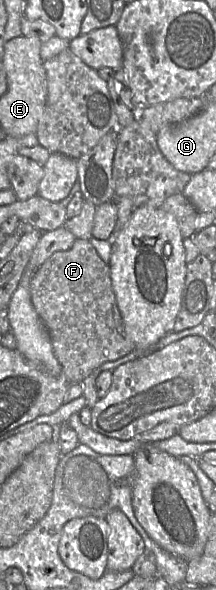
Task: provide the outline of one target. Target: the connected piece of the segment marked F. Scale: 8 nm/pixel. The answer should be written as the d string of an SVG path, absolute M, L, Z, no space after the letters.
M76 239L69 250L55 252L33 274L30 284L32 305L47 329L53 354L70 384L82 383L103 363L117 360L133 350L112 288L110 268L98 255L90 240Z

